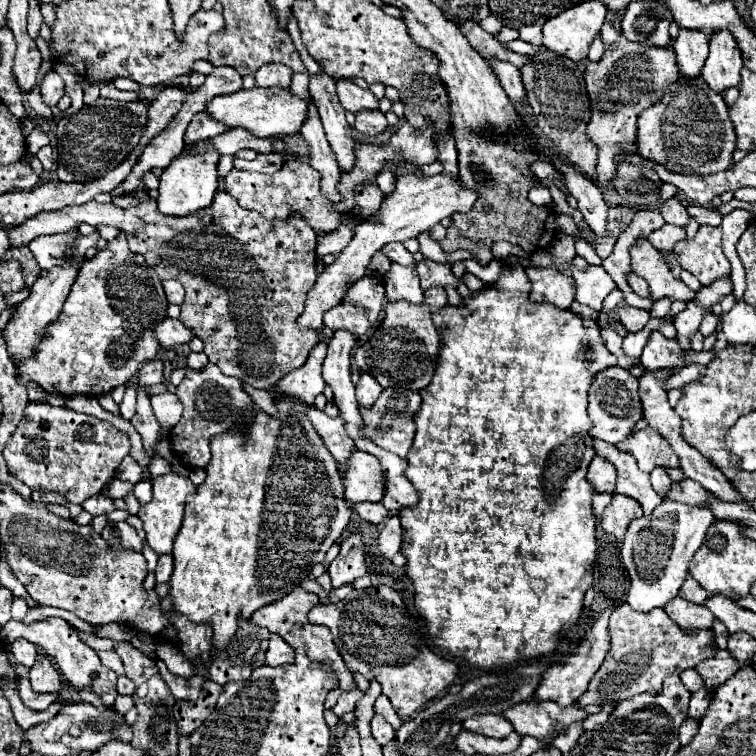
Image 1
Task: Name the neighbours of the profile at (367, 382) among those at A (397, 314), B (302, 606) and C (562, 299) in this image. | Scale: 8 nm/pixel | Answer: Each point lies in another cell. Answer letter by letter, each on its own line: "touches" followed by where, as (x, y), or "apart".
A: touches (374, 378)
B: apart
C: apart

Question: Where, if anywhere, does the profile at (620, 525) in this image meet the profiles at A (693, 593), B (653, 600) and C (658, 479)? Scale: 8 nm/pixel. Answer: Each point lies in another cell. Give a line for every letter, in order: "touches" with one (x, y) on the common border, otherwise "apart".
A: apart
B: touches (628, 525)
C: apart

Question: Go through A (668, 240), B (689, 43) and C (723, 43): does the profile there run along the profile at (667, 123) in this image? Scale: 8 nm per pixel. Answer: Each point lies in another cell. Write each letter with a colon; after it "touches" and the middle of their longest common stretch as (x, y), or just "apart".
A: apart
B: touches (691, 78)
C: touches (708, 85)

